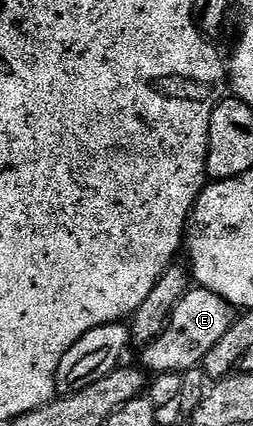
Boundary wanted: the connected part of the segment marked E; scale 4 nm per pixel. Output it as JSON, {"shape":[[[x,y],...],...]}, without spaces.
{"shape":[[[194,286],[175,305],[163,333],[144,344],[140,366],[154,376],[184,373],[193,367],[200,367],[207,352],[227,334],[227,329],[231,329],[234,318],[235,308],[227,300],[205,287]]]}

